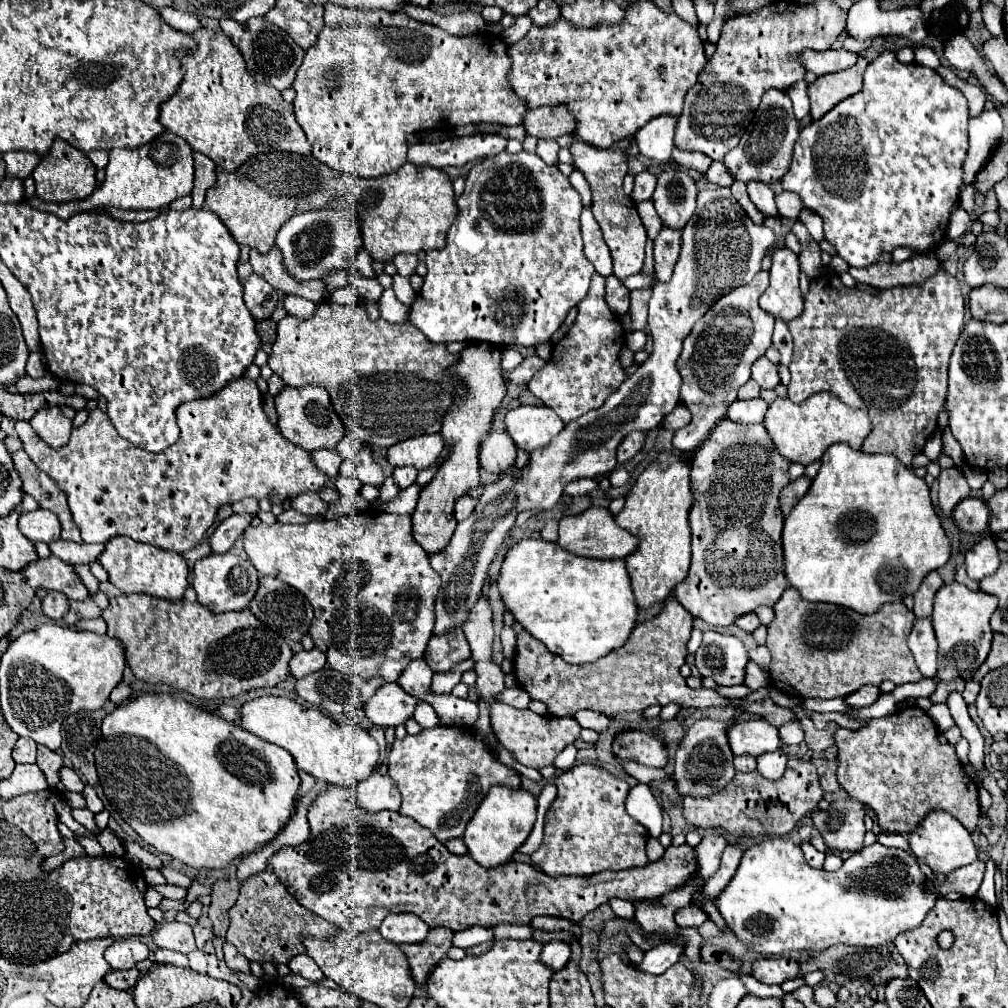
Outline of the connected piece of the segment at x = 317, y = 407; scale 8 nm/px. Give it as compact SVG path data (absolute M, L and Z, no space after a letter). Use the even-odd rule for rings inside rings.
M309 385L309 387L285 387L275 397L275 409L277 409L277 425L281 433L295 445L301 445L309 451L317 449L335 449L335 445L345 435L345 425L341 423L339 415L331 407L329 393L323 387Z

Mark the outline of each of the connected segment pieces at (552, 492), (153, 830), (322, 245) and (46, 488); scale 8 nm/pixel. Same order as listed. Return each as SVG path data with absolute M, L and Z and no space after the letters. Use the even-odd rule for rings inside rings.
M711 187L699 191L693 219L689 219L683 227L683 245L673 277L665 283L657 281L651 289L647 323L653 335L653 353L649 359L631 377L627 377L627 381L605 401L601 409L589 411L577 421L567 423L549 447L529 453L529 463L521 469L519 477L507 473L497 481L487 483L475 511L457 523L453 539L445 551L429 557L431 567L443 579L435 605L435 633L465 623L467 613L475 605L477 593L485 583L489 563L521 511L553 509L567 483L579 477L607 475L617 467L615 449L625 435L631 431L655 429L661 419L677 407L681 375L675 361L681 353L683 339L705 315L705 311L721 299L721 295L751 283L751 279L761 271L761 259L771 243L773 231L769 227L755 225L729 189Z
M147 693L147 695L141 695L137 699L131 699L129 703L121 703L113 713L103 717L101 733L103 733L103 743L99 743L95 749L95 765L97 765L97 775L99 775L105 797L109 799L113 809L123 817L123 821L133 827L133 831L143 839L145 845L155 847L159 853L171 855L173 859L177 859L189 867L223 869L233 859L243 857L243 855L259 849L261 845L269 843L283 829L283 825L289 821L289 817L293 815L297 789L299 789L299 775L297 775L297 767L295 767L293 757L285 749L281 749L269 741L261 741L259 737L255 737L247 729L243 729L235 723L229 723L213 713L207 713L205 709L195 707L185 699L173 697L169 693L157 693L157 695Z
M321 209L301 215L293 215L277 233L277 247L283 251L285 267L299 281L319 279L331 269L349 269L351 259L363 247L361 243L361 223L353 211Z
M23 449L13 453L13 461L23 479L23 489L29 495L33 495L39 501L39 505L47 505L47 509L59 517L61 529L63 529L61 537L75 541L75 543L83 543L79 527L73 523L69 505L65 499L65 491L61 491L57 487L57 483L53 483L53 479L49 479L49 475L39 471L37 465L29 459L29 455Z

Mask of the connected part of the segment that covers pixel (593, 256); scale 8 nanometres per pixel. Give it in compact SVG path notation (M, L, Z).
M583 209L580 227L581 233L583 233L583 243L585 243L585 255L591 259L591 263L599 275L609 277L611 275L611 253L607 249L607 243L603 241L601 229L599 229L591 209Z

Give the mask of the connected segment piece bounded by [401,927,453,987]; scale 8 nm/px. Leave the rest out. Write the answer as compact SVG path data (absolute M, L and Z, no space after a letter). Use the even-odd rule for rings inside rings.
M437 927L431 929L429 935L415 945L405 945L401 947L401 951L407 955L411 971L415 981L425 987L429 973L433 971L433 967L447 955L447 951L451 949L451 939L453 939L453 931L445 929L445 927Z

